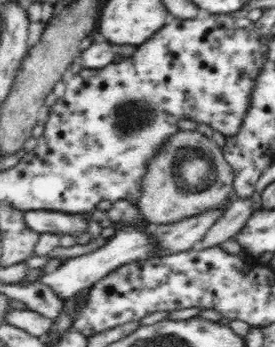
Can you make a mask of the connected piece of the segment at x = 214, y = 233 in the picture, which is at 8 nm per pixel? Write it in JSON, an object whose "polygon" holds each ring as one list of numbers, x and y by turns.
{"polygon":[[233,198,232,204,215,220,213,226,197,244,198,248,213,248,223,244,225,240,233,239,252,214,252,206,252,198]]}

